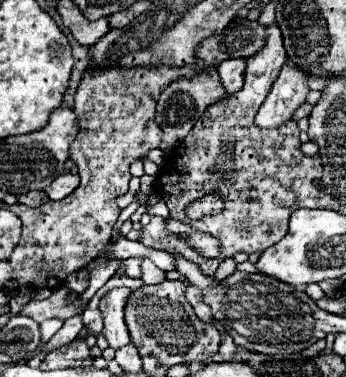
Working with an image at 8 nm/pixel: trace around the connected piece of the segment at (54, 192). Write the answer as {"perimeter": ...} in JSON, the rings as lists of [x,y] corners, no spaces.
{"perimeter":[[[64,173],[64,175],[56,177],[44,191],[52,201],[58,201],[58,199],[64,199],[66,195],[70,195],[78,185],[80,185],[80,175]]]}

